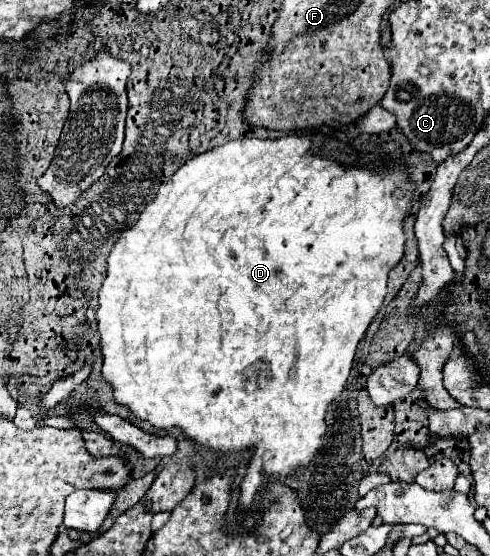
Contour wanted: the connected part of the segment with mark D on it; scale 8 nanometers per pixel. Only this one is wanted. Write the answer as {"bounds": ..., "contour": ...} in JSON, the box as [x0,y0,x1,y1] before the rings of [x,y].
{"bounds":[97,135,413,529],"contour":[[[285,135],[275,141],[241,137],[189,159],[171,175],[169,181],[159,185],[155,201],[145,207],[139,221],[123,231],[121,239],[111,249],[107,259],[107,277],[99,289],[97,321],[101,335],[99,345],[103,353],[101,375],[113,387],[115,403],[125,405],[135,419],[145,419],[159,431],[177,427],[189,441],[211,451],[251,451],[245,477],[239,485],[237,529],[243,529],[245,515],[251,513],[249,509],[255,503],[255,495],[265,483],[271,483],[273,477],[295,477],[297,469],[307,467],[323,449],[325,435],[329,431],[325,421],[327,409],[345,389],[357,345],[385,299],[389,271],[403,259],[405,233],[401,223],[413,197],[413,183],[407,175],[399,167],[383,169],[381,173],[373,173],[373,169],[345,169],[331,159],[311,155],[309,149],[311,141],[307,137]]]}

